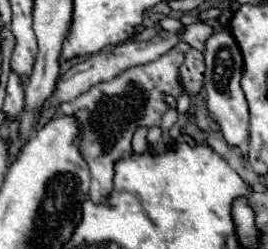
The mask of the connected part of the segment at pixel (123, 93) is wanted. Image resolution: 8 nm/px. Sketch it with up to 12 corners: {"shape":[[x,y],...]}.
{"shape":[[188,43],[100,81],[60,111],[102,197],[138,127],[178,99]]}

